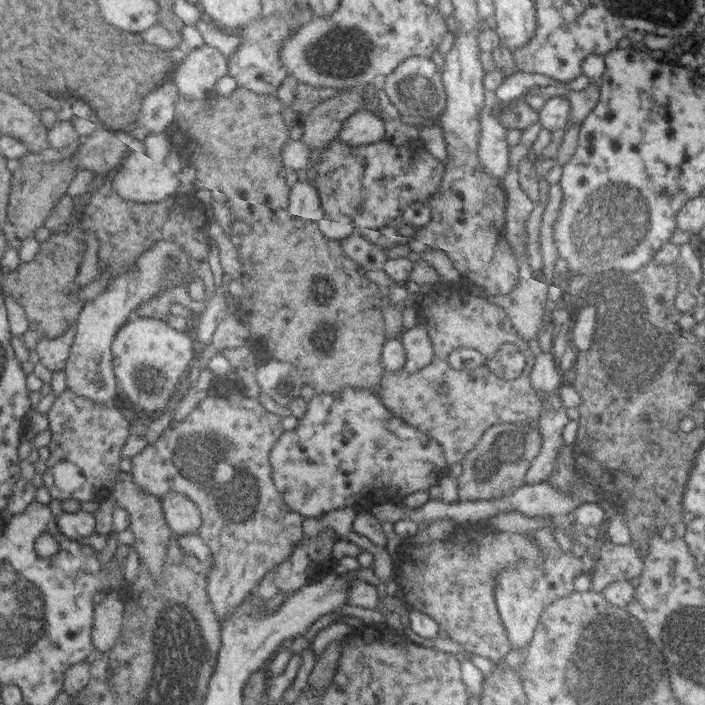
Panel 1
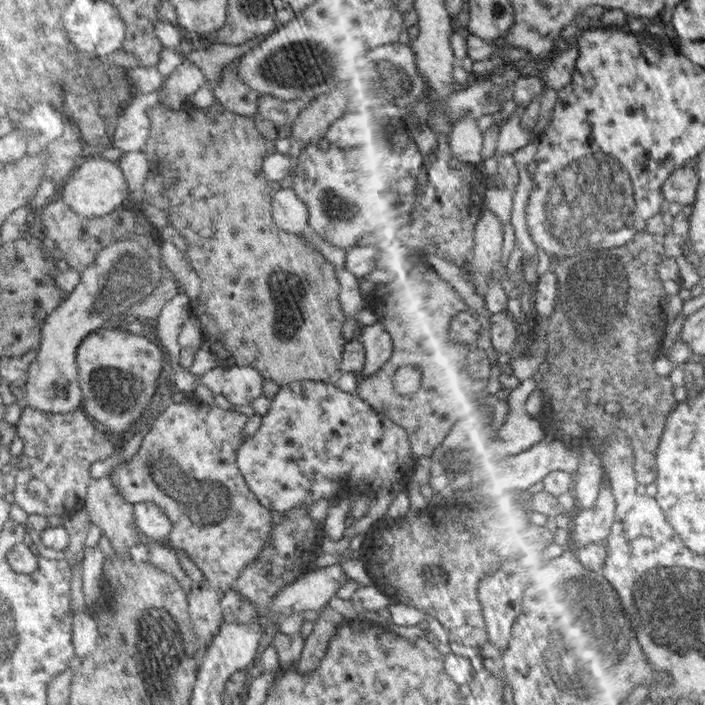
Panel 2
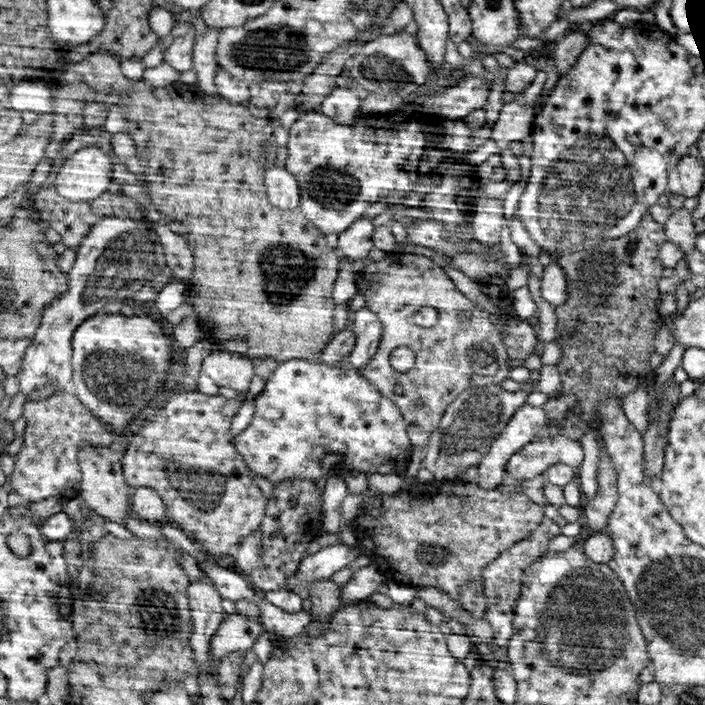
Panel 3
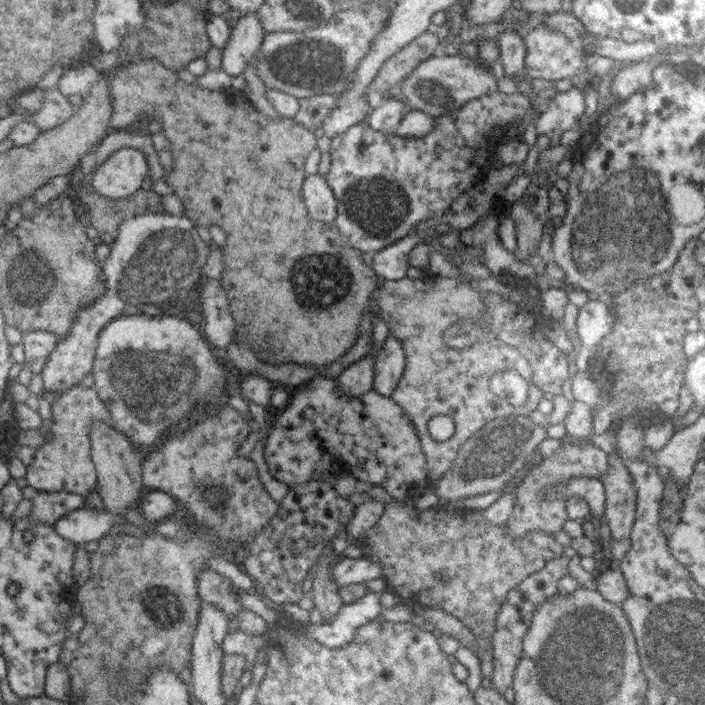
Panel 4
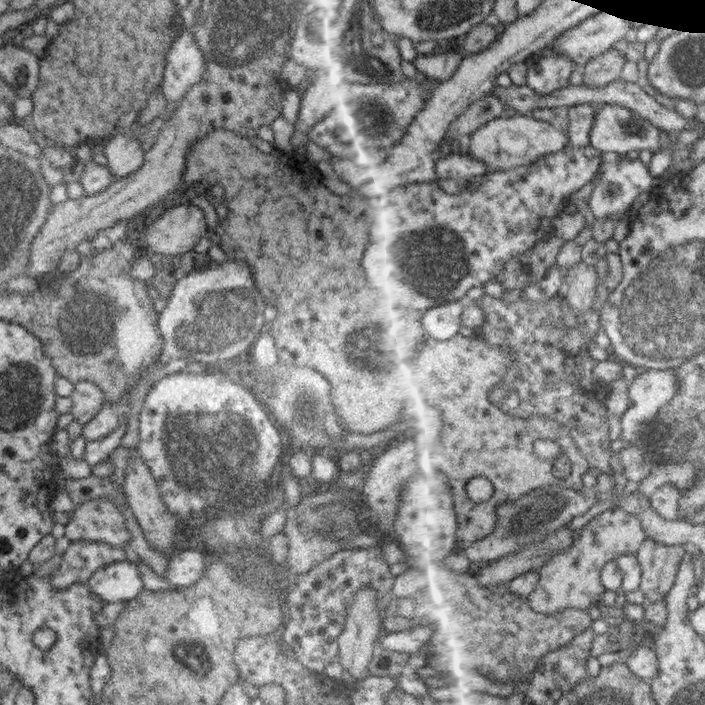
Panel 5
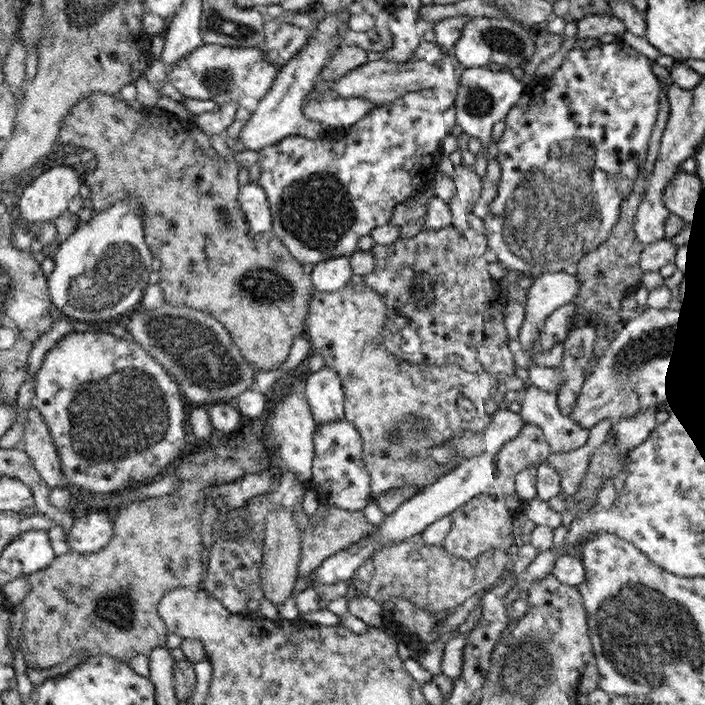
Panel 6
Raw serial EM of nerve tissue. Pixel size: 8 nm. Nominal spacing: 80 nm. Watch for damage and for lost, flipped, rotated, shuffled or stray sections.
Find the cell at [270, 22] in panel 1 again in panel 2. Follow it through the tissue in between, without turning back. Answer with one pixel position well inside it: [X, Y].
[231, 93]

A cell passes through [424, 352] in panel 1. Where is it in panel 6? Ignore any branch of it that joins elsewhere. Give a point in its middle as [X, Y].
[325, 390]

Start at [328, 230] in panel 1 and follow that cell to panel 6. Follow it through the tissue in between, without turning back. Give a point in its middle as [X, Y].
[255, 201]

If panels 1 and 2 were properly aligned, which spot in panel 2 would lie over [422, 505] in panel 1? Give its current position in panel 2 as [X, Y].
[394, 497]

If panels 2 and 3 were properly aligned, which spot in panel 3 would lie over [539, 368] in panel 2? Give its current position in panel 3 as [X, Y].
[540, 360]

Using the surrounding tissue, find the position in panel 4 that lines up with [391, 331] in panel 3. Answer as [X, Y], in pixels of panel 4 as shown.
[418, 353]

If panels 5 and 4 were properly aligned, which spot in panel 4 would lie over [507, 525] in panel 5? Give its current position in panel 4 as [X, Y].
[472, 461]

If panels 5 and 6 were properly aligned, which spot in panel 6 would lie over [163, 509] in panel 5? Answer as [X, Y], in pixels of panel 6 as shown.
[69, 474]

